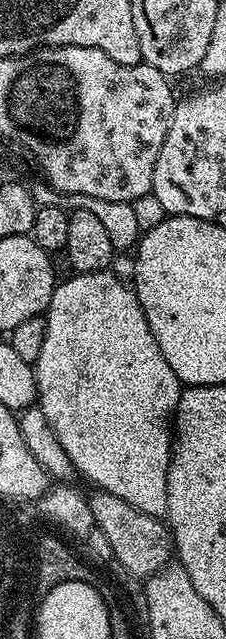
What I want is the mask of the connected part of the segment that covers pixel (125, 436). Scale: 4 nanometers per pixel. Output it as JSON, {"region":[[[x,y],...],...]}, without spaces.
{"region":[[[111,270],[72,273],[69,279],[57,282],[46,312],[46,341],[42,341],[42,353],[34,364],[36,397],[77,476],[89,479],[93,488],[122,497],[142,513],[164,517],[168,513],[166,481],[182,384],[162,357],[135,290],[112,274]]]}

